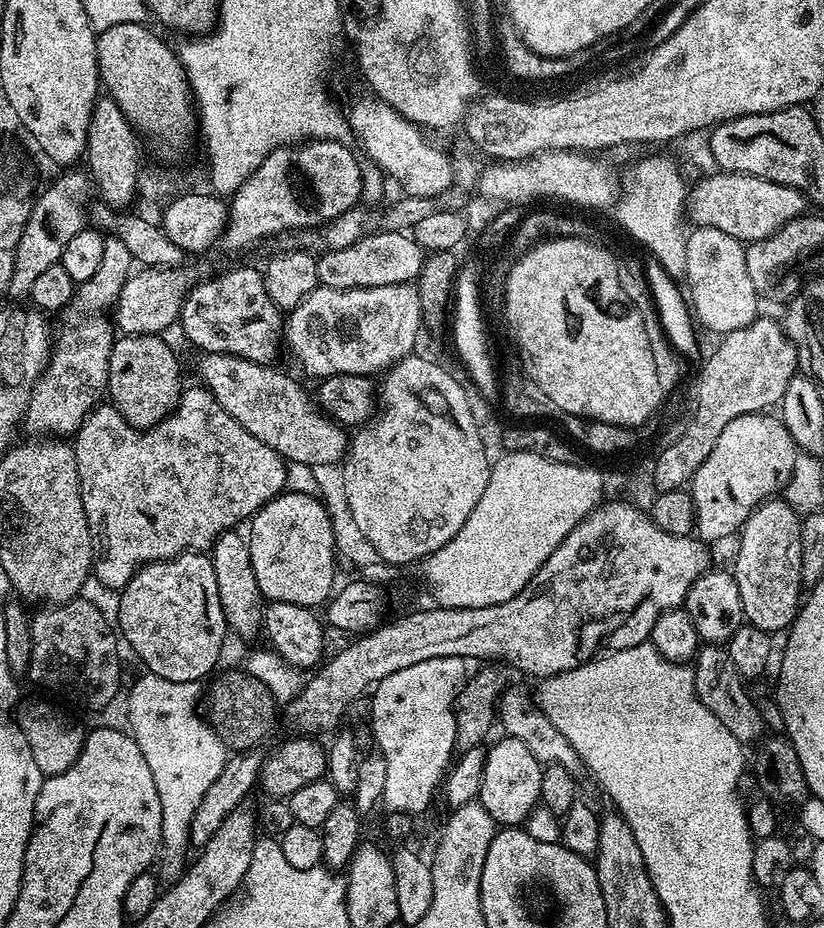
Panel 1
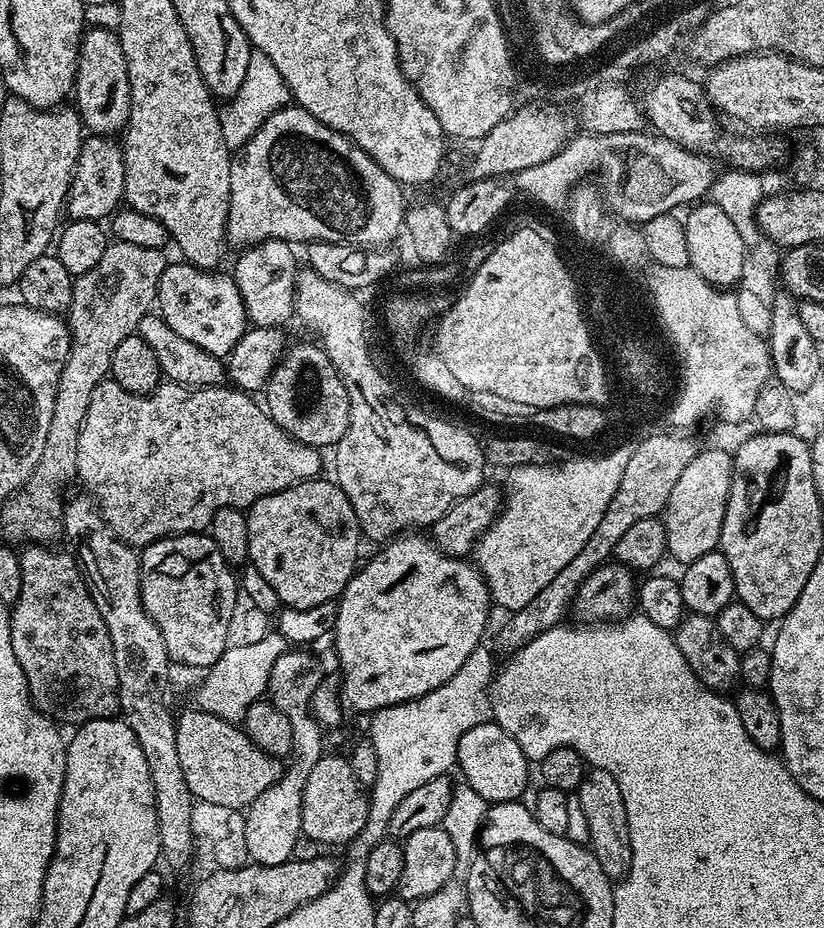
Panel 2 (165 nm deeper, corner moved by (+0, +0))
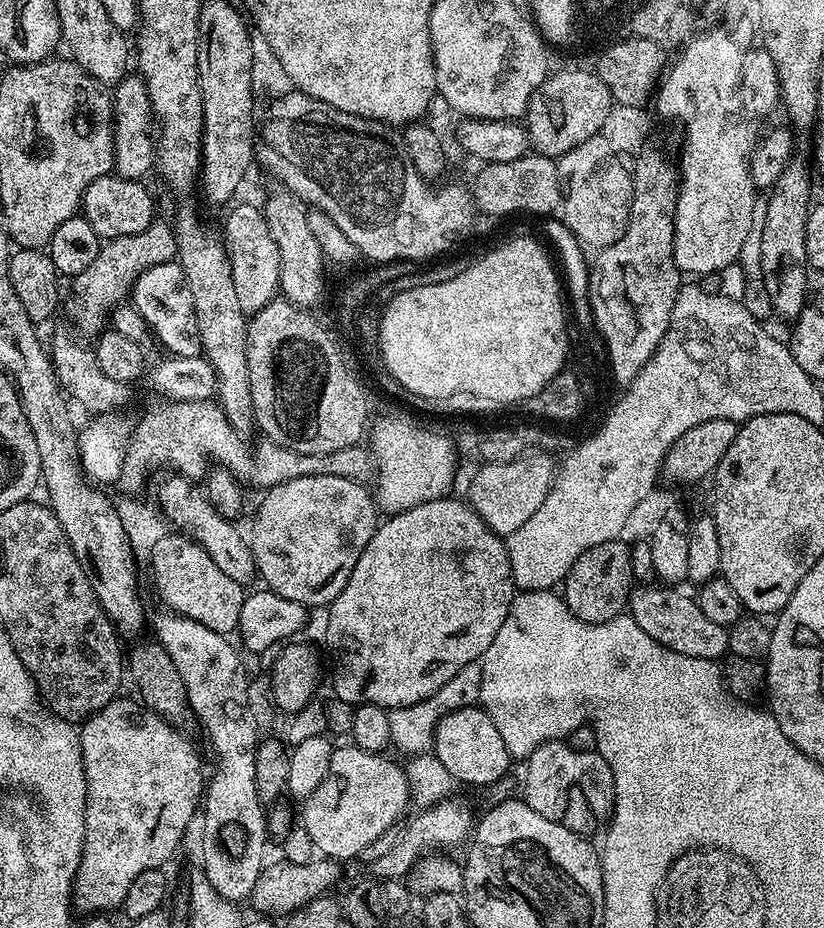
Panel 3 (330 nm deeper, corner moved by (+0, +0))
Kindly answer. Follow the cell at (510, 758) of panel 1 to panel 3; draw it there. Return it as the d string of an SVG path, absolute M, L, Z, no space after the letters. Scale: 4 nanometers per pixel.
M479 706L459 708L441 717L436 724L432 748L438 762L442 762L442 766L446 766L446 770L450 770L450 774L461 785L490 786L510 772L508 768L510 757L506 750L506 742L502 742L502 734L498 734L494 722L490 722L484 709Z

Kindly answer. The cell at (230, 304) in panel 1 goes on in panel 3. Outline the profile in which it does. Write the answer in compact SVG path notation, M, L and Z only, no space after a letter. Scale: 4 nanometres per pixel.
M178 262L150 266L132 283L130 302L142 314L148 324L148 331L160 339L165 353L173 356L201 355L198 326L192 305L192 296L188 293L188 276Z

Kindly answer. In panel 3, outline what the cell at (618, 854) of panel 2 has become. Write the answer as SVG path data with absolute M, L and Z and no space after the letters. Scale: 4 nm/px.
M553 738L544 744L539 744L525 759L524 764L526 764L526 768L524 780L522 776L520 782L520 798L536 814L540 814L544 818L553 818L554 812L550 809L552 796L558 798L565 795L568 782L571 782L575 788L582 790L586 803L590 806L590 810L594 810L596 817L611 817L614 806L614 774L610 774L610 766L606 762L606 758L602 758L599 752L574 750L563 739Z

